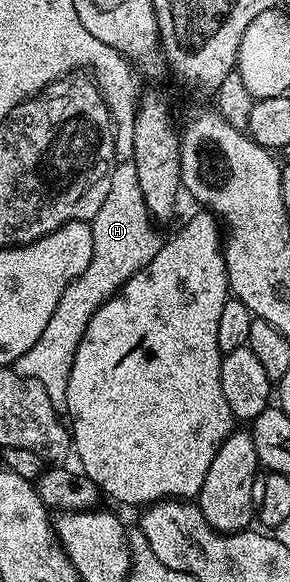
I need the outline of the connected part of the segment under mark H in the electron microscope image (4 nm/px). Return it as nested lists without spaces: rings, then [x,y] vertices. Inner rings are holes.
[[[121,161],[113,168],[113,176],[111,177],[111,189],[107,193],[107,198],[103,200],[103,206],[100,207],[99,213],[95,213],[95,217],[91,221],[93,229],[93,256],[91,257],[91,265],[87,265],[87,269],[83,269],[83,273],[79,277],[75,277],[75,281],[71,281],[71,285],[67,285],[67,289],[63,289],[63,297],[59,297],[59,305],[55,305],[55,313],[51,313],[51,321],[47,321],[47,329],[43,329],[43,337],[39,337],[39,341],[35,341],[35,345],[31,345],[31,349],[27,349],[27,353],[23,353],[23,357],[19,361],[19,372],[25,378],[34,378],[39,381],[39,385],[43,385],[43,389],[47,389],[47,397],[51,397],[51,405],[58,412],[64,412],[67,405],[67,381],[71,373],[71,365],[75,361],[75,349],[79,349],[79,341],[83,337],[83,333],[87,329],[87,321],[91,321],[93,314],[105,304],[118,289],[123,286],[131,277],[135,277],[135,273],[139,273],[139,269],[146,267],[155,257],[155,253],[159,253],[163,239],[157,236],[154,220],[149,214],[147,205],[143,201],[143,189],[139,189],[139,173],[135,169],[132,161]]]

